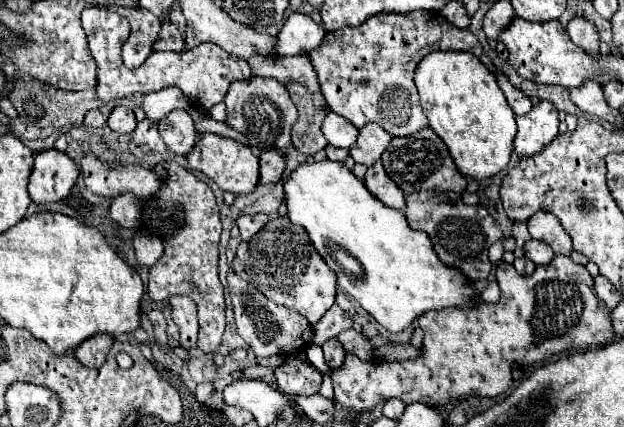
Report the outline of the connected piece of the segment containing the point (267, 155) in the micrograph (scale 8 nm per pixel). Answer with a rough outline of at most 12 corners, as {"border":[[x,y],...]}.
{"border":[[280,151],[260,155],[260,185],[280,181],[286,157]]}

